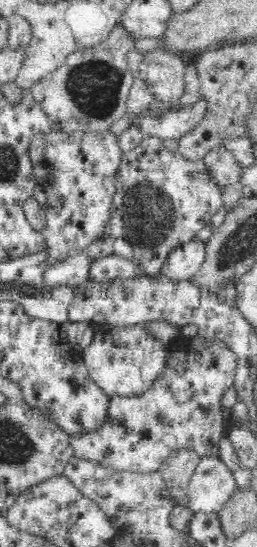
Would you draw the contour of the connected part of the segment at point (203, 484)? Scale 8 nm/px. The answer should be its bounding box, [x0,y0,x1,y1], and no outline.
[184,453,238,513]

